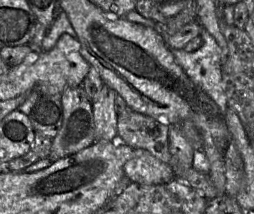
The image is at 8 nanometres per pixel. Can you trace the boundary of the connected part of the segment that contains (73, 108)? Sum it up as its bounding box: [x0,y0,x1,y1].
[51,86,96,161]

